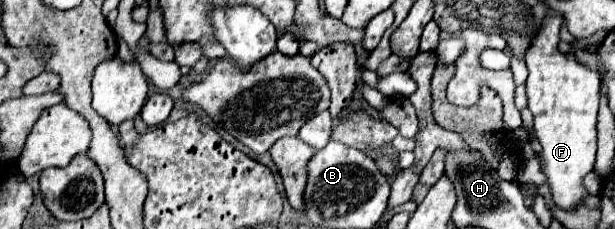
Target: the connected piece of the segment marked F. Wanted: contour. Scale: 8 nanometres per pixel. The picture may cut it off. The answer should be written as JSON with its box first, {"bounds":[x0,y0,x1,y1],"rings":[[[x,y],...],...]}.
{"bounds":[525,16,599,210],"rings":[[[549,16],[541,30],[537,32],[531,48],[525,54],[529,78],[527,78],[527,98],[529,98],[529,110],[533,114],[533,132],[541,144],[541,152],[537,154],[541,172],[547,178],[553,202],[561,210],[573,210],[577,208],[583,198],[589,194],[583,180],[589,172],[593,172],[595,166],[595,154],[597,154],[597,110],[599,110],[599,74],[577,64],[575,58],[567,58],[559,52],[559,28],[561,28],[561,16]]]}

